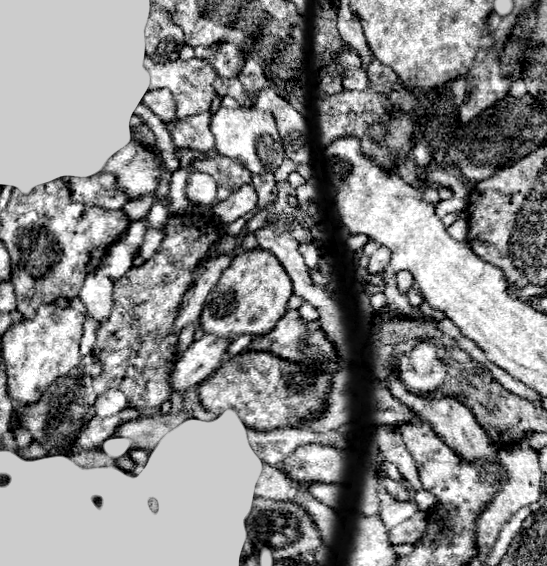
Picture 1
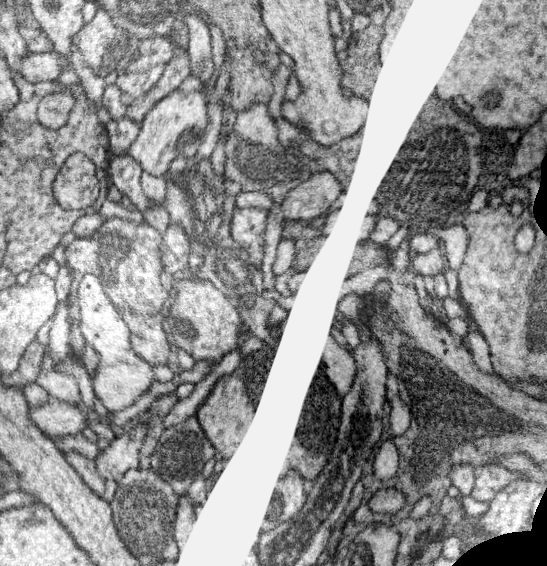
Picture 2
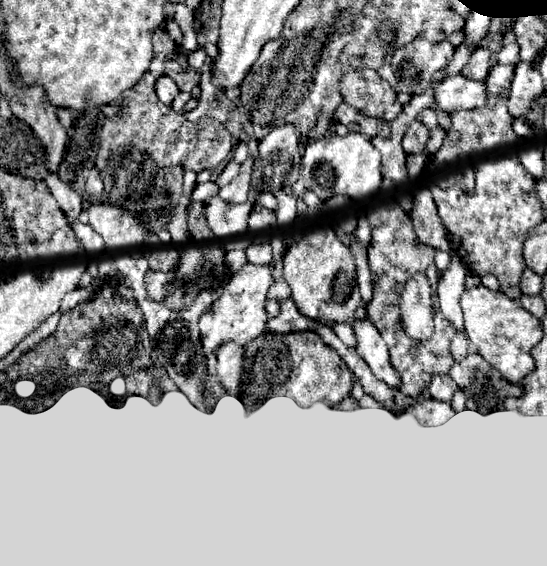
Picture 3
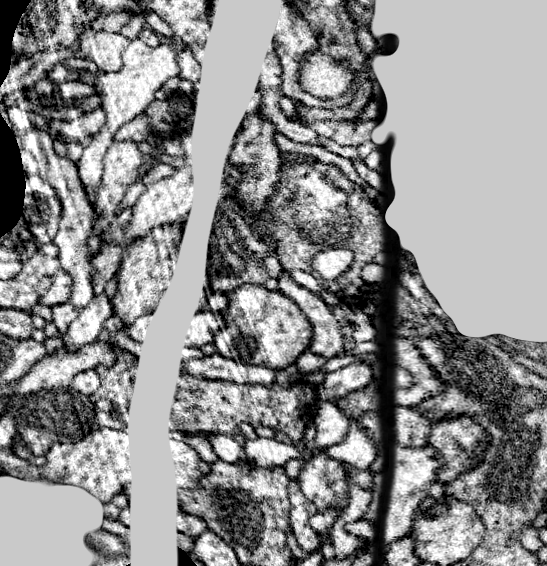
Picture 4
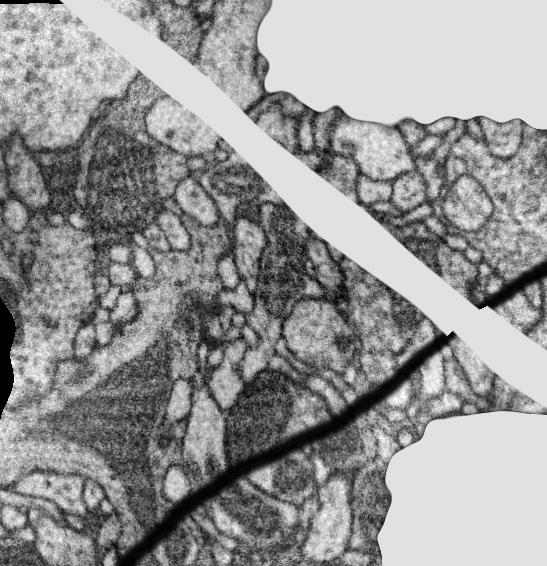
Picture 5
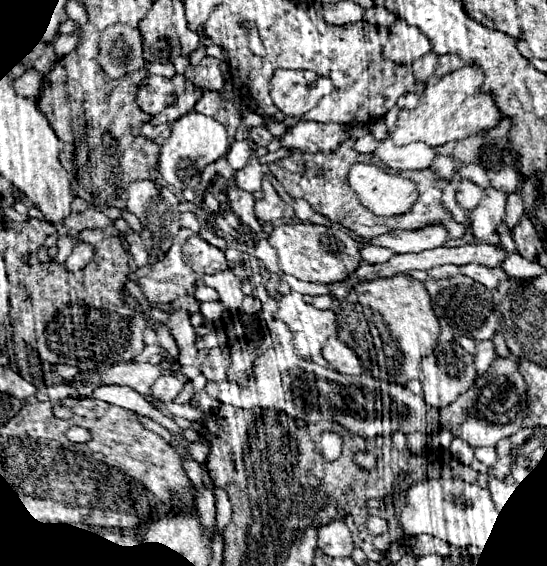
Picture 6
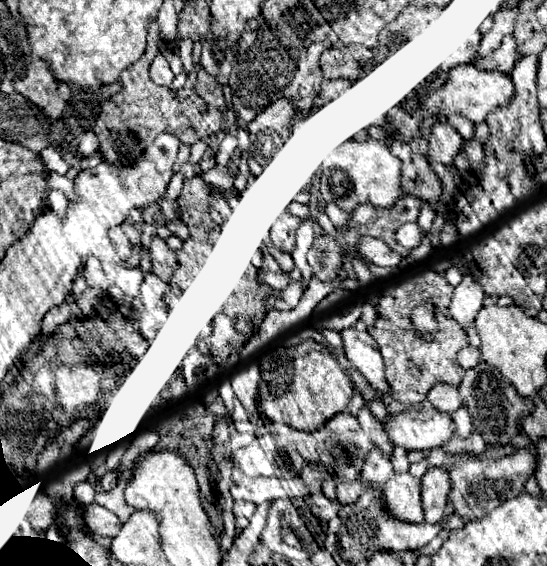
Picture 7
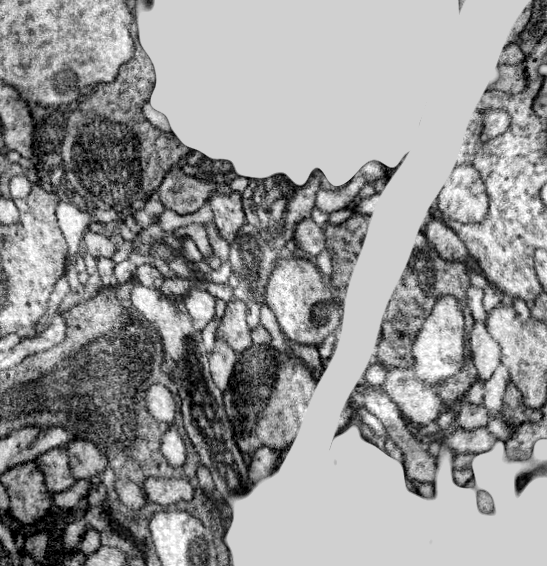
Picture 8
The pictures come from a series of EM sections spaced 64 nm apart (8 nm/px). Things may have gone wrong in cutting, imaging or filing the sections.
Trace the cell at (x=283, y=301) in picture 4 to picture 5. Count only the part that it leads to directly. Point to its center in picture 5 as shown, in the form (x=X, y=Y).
(x=320, y=335)

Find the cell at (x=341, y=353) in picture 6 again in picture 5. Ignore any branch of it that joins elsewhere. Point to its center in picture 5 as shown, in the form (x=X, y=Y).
(x=224, y=382)

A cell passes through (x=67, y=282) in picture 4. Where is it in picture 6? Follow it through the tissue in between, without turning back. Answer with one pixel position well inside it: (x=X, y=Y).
(x=482, y=275)

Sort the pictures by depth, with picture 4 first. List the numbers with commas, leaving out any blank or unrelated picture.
4, 1, 7, 3, 6, 8, 2, 5

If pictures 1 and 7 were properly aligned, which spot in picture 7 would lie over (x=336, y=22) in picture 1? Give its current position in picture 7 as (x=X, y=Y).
(x=177, y=18)

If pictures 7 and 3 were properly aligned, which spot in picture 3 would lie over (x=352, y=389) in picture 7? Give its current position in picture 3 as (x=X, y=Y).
(x=357, y=379)

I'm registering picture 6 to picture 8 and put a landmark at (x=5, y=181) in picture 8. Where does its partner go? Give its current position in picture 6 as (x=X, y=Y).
(x=51, y=419)

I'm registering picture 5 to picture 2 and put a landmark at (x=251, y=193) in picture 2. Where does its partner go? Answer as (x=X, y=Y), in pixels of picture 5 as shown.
(x=246, y=202)

